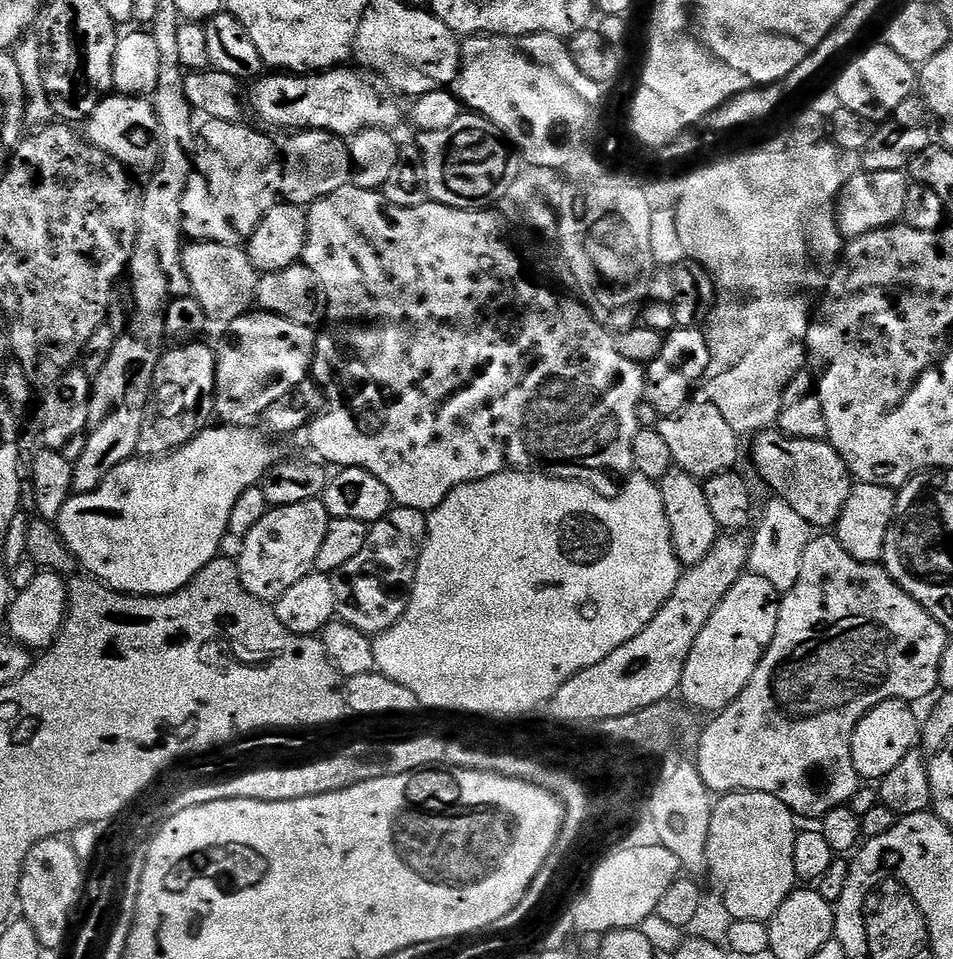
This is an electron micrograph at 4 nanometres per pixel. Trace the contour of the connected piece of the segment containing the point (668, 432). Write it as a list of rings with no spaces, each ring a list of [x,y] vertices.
[[[707,402],[689,403],[687,408],[673,416],[665,416],[658,424],[663,441],[672,455],[672,463],[686,474],[695,476],[703,482],[714,474],[731,472],[737,467],[736,459],[740,456],[741,437],[730,430],[730,422],[722,418],[718,406]]]

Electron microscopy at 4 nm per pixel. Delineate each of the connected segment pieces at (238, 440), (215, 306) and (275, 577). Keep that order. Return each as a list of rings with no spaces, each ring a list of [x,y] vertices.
[[[213,426],[205,427],[203,432],[196,435],[193,440],[186,442],[176,452],[169,456],[158,456],[155,458],[133,458],[114,466],[110,474],[93,492],[81,492],[73,494],[62,506],[62,514],[58,521],[58,531],[65,546],[76,556],[79,567],[87,575],[97,579],[102,584],[108,585],[116,592],[123,592],[129,596],[168,596],[172,592],[182,590],[207,564],[220,555],[220,543],[224,535],[228,534],[228,523],[230,522],[230,510],[234,510],[234,502],[246,494],[246,490],[257,487],[267,476],[268,472],[278,463],[276,448],[271,444],[273,441],[267,435],[259,436],[252,426]]]
[[[198,240],[189,243],[182,252],[182,272],[187,276],[192,287],[191,295],[202,306],[204,313],[208,315],[209,321],[216,320],[221,326],[227,326],[232,321],[253,311],[256,304],[256,291],[261,273],[250,262],[247,251],[239,244],[219,244],[209,240]]]
[[[320,498],[294,502],[294,506],[269,507],[262,522],[258,522],[250,534],[243,536],[242,554],[236,560],[240,581],[246,591],[259,600],[274,602],[286,594],[294,582],[302,582],[302,578],[315,569],[318,549],[326,538],[329,519],[326,506]]]

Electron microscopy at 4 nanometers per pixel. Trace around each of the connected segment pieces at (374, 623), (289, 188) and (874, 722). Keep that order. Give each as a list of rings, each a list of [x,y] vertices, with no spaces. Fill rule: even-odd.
[[[394,506],[377,524],[371,525],[366,546],[362,546],[359,554],[331,577],[338,619],[373,638],[390,630],[390,626],[394,626],[394,622],[398,622],[398,618],[402,618],[402,614],[408,609],[408,598],[416,581],[416,563],[427,537],[428,517],[413,508]]]
[[[317,128],[296,130],[285,144],[282,144],[282,186],[281,197],[289,204],[307,206],[318,202],[318,198],[326,198],[326,194],[334,194],[334,190],[342,190],[352,179],[352,155],[348,149],[349,141],[333,132],[323,132]]]
[[[887,700],[874,706],[874,710],[870,710],[860,719],[858,726],[852,731],[852,770],[859,774],[861,781],[883,780],[886,774],[890,774],[890,770],[894,770],[894,766],[898,766],[898,762],[902,762],[902,758],[906,758],[906,754],[917,747],[922,736],[922,724],[919,719],[916,721],[912,708],[913,705],[907,700]]]

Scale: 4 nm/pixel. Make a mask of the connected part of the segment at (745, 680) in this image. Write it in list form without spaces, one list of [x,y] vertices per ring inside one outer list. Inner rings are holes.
[[[753,574],[740,576],[730,586],[722,602],[718,602],[718,610],[710,614],[710,622],[702,626],[702,634],[698,634],[698,642],[694,642],[682,670],[678,692],[690,707],[715,714],[742,694],[774,638],[781,599],[781,593],[766,578]]]

